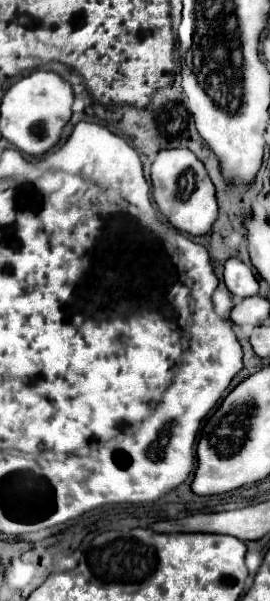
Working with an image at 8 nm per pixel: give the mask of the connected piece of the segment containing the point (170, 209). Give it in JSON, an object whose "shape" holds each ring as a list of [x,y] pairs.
{"shape":[[[187,148],[161,150],[151,164],[151,182],[153,182],[153,198],[159,206],[159,212],[169,220],[171,226],[193,236],[203,236],[211,230],[219,210],[215,200],[215,186],[209,180],[205,166],[197,160],[197,156],[191,150]]]}

